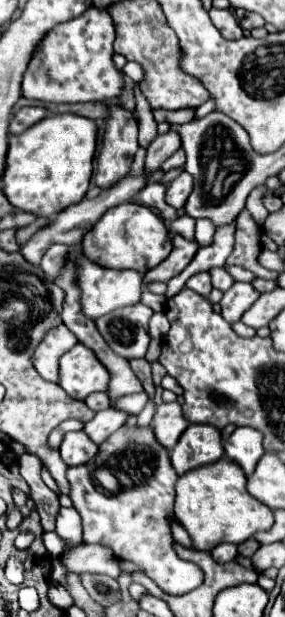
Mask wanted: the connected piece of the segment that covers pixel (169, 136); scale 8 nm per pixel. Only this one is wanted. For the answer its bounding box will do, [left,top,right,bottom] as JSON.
[145,130,181,170]

